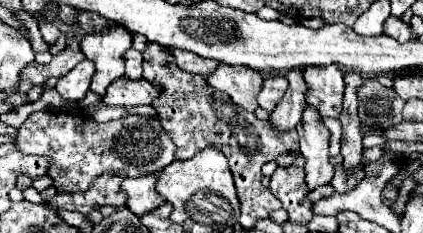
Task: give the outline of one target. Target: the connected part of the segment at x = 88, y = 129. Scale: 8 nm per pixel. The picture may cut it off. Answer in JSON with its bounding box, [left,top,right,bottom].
[16,111,176,193]

